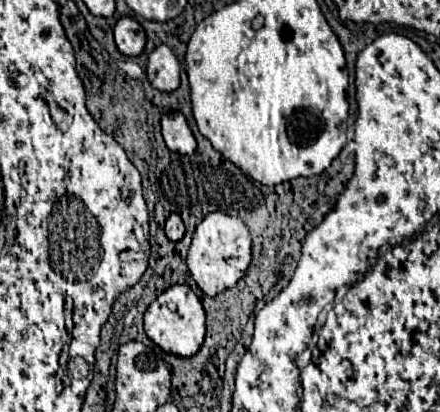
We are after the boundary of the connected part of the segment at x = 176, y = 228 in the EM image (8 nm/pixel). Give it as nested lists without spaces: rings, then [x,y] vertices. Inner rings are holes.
[[[171,214],[171,216],[167,218],[167,222],[165,222],[165,234],[167,234],[167,238],[173,240],[173,242],[177,242],[177,240],[183,238],[183,234],[185,234],[185,224],[183,224],[183,220],[181,220],[179,214]]]

